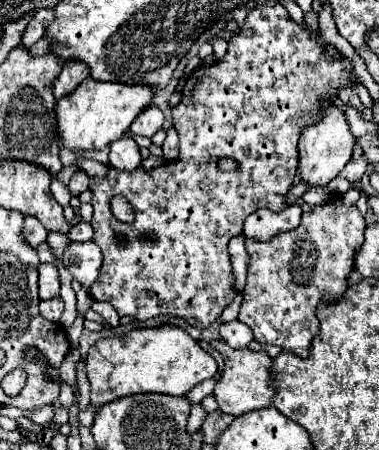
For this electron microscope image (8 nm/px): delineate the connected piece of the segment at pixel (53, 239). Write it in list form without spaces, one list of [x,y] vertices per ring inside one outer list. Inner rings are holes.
[[[51,232],[51,234],[47,236],[47,244],[49,244],[49,248],[53,250],[55,258],[59,258],[59,262],[61,262],[61,260],[63,260],[65,246],[69,244],[69,240],[67,240],[67,234],[57,234],[57,232]]]

